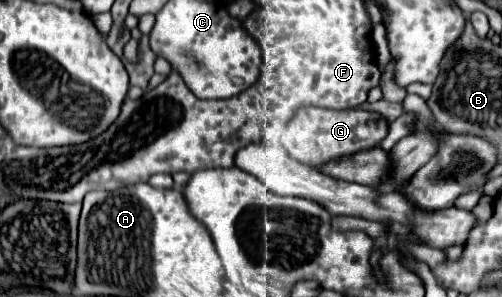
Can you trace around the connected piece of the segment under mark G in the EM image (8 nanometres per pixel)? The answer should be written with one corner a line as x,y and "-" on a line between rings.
300,108
296,116
286,124
280,138
288,154
308,166
320,168
334,158
344,158
362,150
378,146
388,136
388,124
384,118
378,118
376,112
366,110
328,110
328,108

